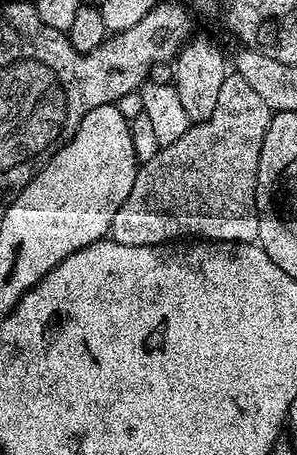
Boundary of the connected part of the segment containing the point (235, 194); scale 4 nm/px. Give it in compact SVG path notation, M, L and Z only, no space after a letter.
M236 71L230 72L223 79L219 103L211 119L190 124L188 131L175 139L175 143L163 145L155 159L144 162L138 168L131 195L123 199L123 207L119 207L108 236L115 243L123 243L127 247L164 245L182 239L256 242L259 235L259 215L255 203L259 151L263 151L270 116L271 111L261 96Z

